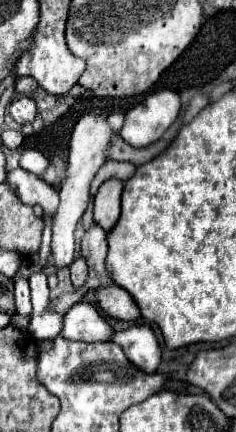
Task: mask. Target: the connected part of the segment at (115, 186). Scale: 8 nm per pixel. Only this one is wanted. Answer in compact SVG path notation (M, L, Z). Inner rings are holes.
M109 178L101 184L95 200L95 222L109 232L121 214L121 192L123 182L119 178Z

